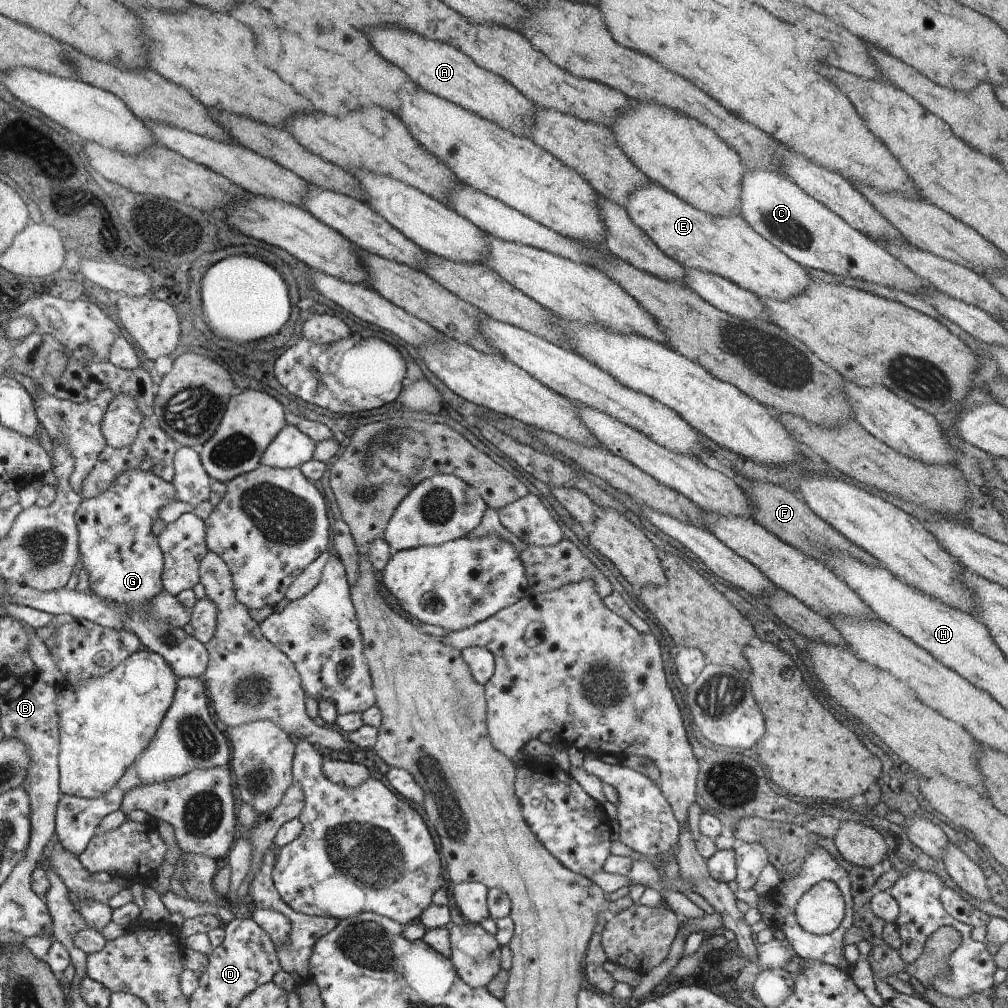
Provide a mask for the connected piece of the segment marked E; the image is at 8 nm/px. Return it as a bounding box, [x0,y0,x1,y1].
[625,183,810,301]

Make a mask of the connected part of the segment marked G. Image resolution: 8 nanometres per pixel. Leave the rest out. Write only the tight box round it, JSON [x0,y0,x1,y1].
[77,469,210,678]

